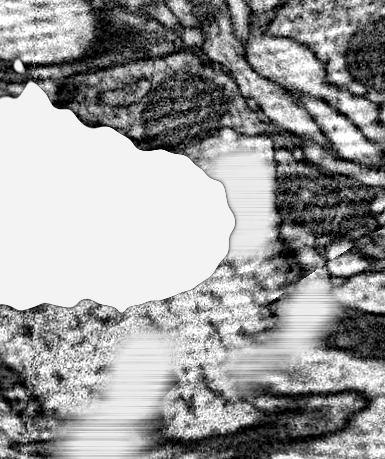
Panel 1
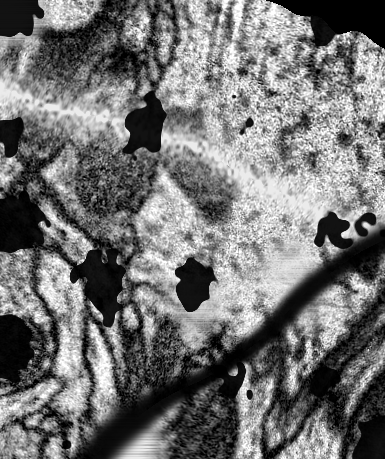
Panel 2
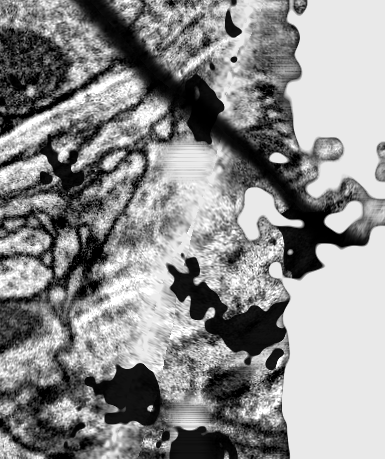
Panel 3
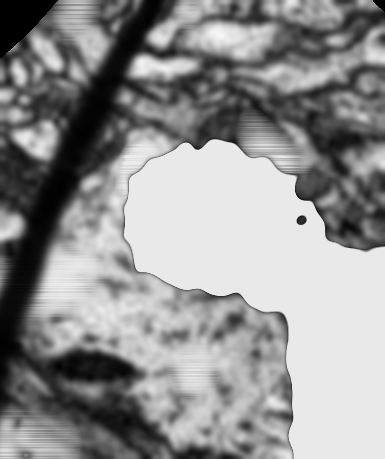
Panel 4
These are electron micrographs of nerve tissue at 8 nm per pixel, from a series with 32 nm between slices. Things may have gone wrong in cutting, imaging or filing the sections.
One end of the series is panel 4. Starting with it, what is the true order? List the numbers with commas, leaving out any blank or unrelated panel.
4, 1, 2, 3

